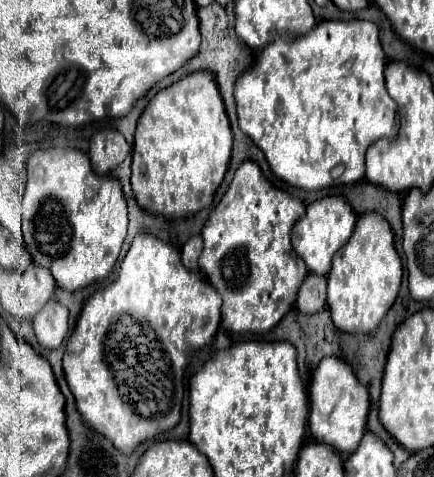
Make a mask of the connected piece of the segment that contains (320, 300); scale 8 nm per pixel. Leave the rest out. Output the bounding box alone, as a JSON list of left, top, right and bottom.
[296,274,326,314]

